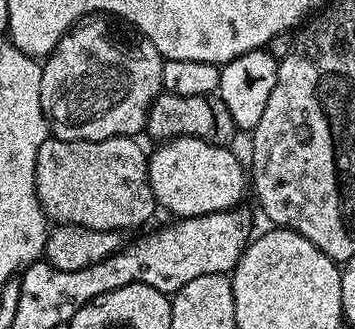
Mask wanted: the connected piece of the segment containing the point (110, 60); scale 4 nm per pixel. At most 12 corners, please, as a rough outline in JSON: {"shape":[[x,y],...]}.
{"shape":[[105,17],[74,23],[41,63],[52,134],[145,131],[163,60]]}

